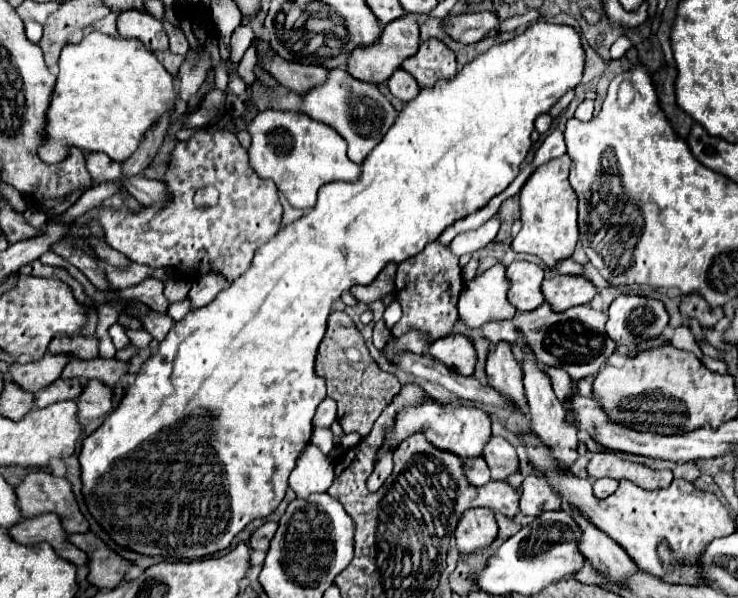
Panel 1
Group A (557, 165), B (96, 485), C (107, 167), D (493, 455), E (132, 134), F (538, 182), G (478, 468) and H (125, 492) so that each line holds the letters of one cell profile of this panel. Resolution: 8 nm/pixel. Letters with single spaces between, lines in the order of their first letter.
A F
B H
C
D
E
G

